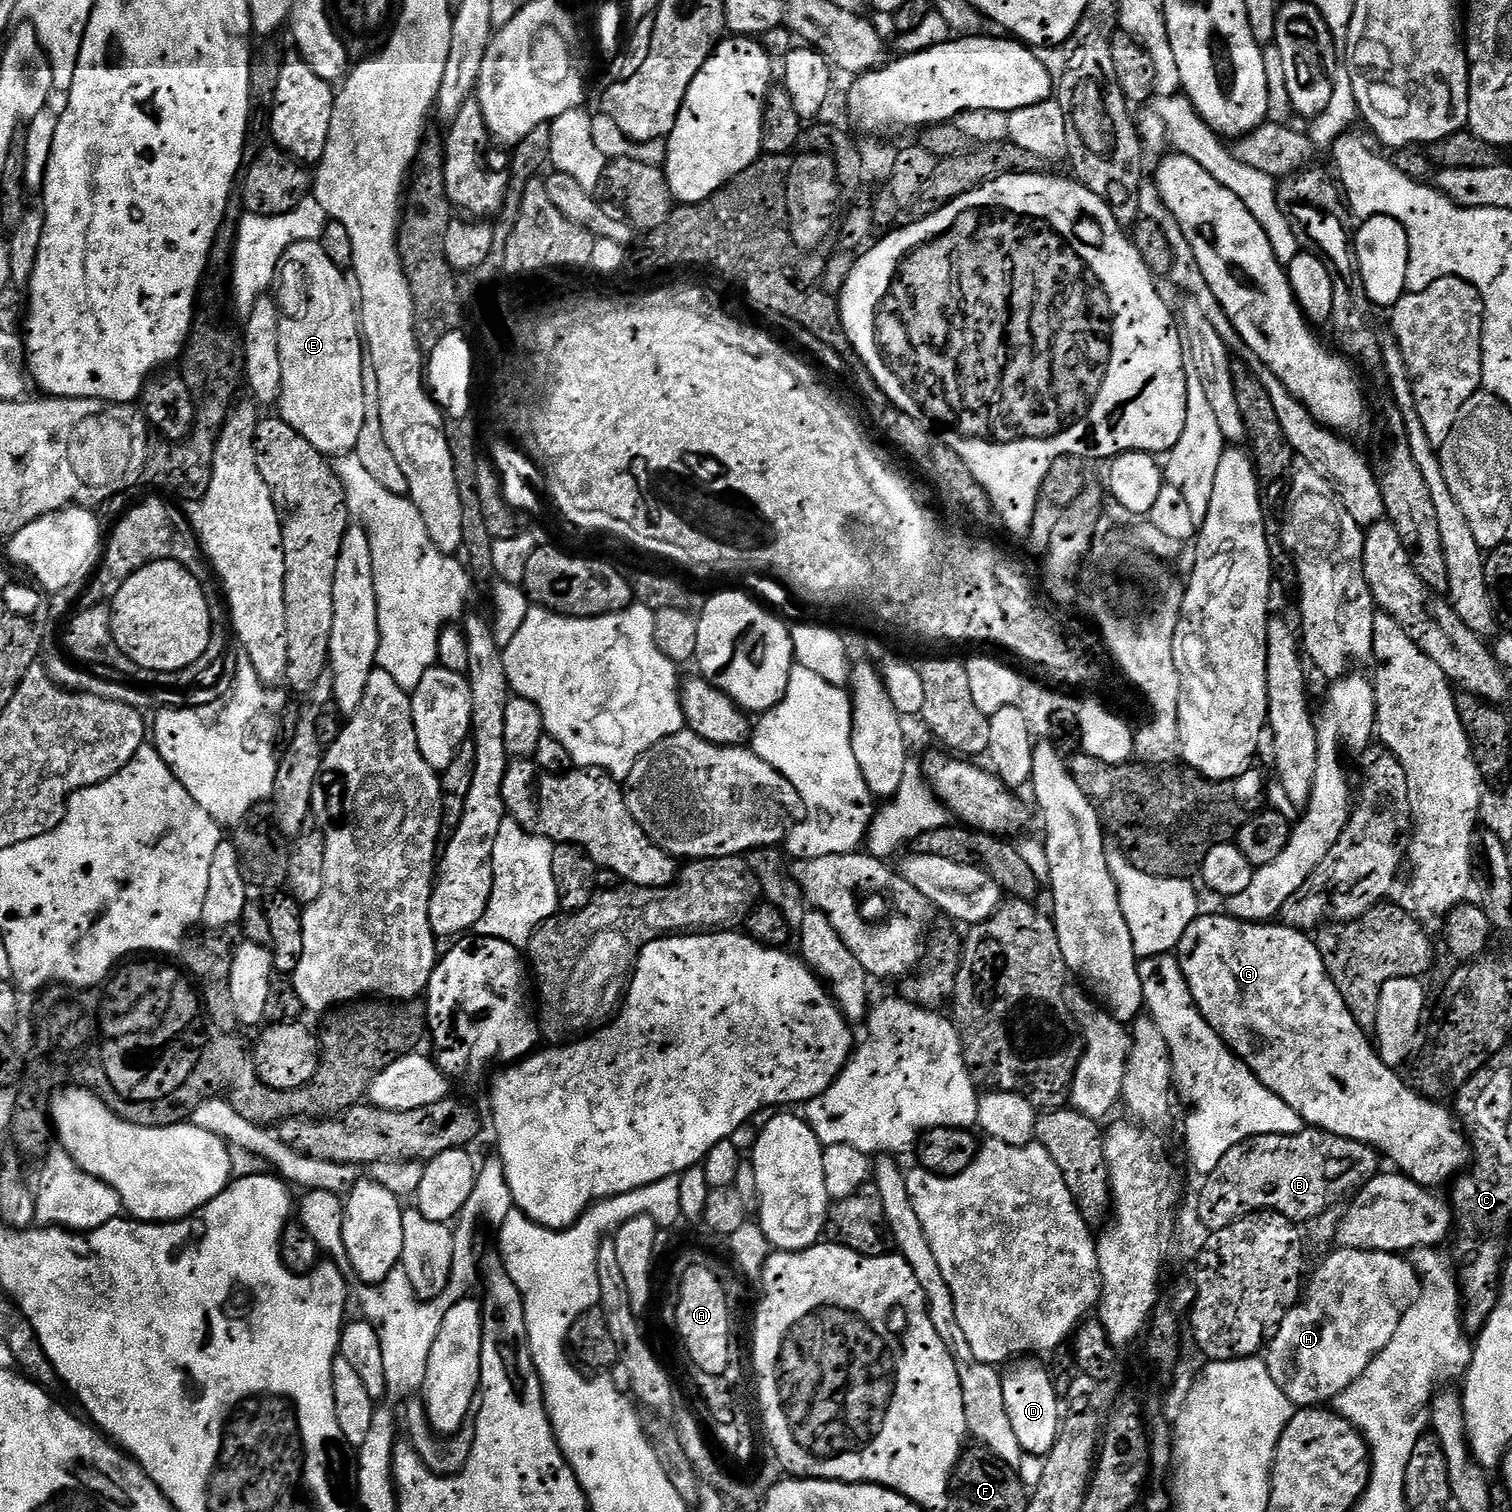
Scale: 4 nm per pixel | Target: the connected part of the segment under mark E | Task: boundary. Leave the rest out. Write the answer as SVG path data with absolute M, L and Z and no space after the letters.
M303 240L286 250L280 260L276 302L280 306L278 354L282 358L282 390L278 401L279 419L285 420L310 446L329 458L356 451L358 433L366 422L366 398L362 394L362 362L366 348L358 319L358 304L353 289L344 281L345 273L322 250L319 242Z

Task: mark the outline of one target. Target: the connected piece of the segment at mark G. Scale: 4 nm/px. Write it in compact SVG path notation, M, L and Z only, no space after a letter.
M1200 914L1196 920L1190 922L1190 926L1186 927L1186 932L1182 934L1178 947L1178 959L1182 974L1190 986L1190 994L1194 998L1197 1010L1204 1016L1204 1021L1220 1035L1227 1048L1240 1060L1243 1060L1244 1065L1273 1094L1282 1098L1282 1102L1286 1102L1286 1106L1290 1106L1300 1115L1305 1125L1321 1128L1324 1132L1341 1136L1347 1140L1357 1140L1363 1144L1369 1144L1380 1153L1385 1161L1393 1160L1397 1164L1395 1167L1403 1175L1410 1177L1415 1184L1421 1184L1422 1187L1429 1190L1439 1189L1439 1184L1446 1183L1445 1185L1447 1185L1449 1181L1461 1175L1469 1167L1473 1157L1470 1141L1463 1127L1458 1123L1453 1109L1451 1107L1449 1107L1450 1109L1443 1108L1445 1106L1443 1103L1425 1098L1411 1083L1404 1084L1403 1078L1400 1077L1401 1073L1397 1069L1386 1066L1386 1062L1382 1062L1380 1053L1374 1047L1369 1033L1360 1027L1354 1014L1350 1014L1342 994L1338 994L1338 986L1334 986L1334 982L1322 962L1322 954L1318 950L1316 941L1307 931L1290 928L1283 922L1248 923L1236 920L1229 914L1222 914L1222 916Z

